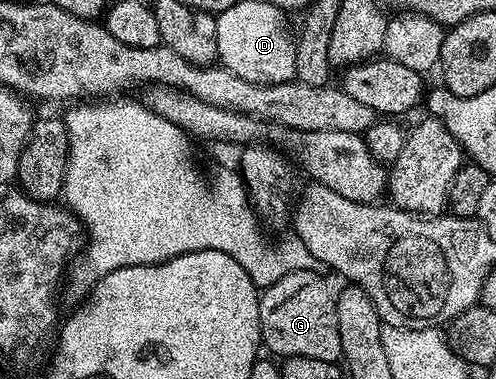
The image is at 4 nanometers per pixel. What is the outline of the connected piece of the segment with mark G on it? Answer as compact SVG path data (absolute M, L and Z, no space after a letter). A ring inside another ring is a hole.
M314 269L292 271L276 283L261 290L260 307L261 344L266 345L278 359L307 357L337 362L342 356L340 327L336 323L336 297L326 286L324 278Z

